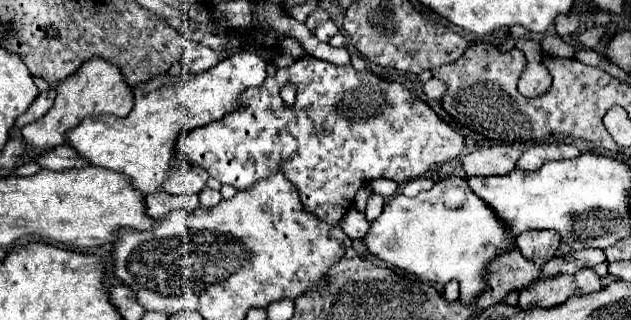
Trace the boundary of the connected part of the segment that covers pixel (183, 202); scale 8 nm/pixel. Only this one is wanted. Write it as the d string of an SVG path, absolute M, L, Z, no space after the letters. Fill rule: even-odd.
M163 190L147 194L145 196L145 208L147 208L147 216L151 218L163 218L173 210L195 210L199 208L199 200L197 196L175 196L175 194L167 194Z

